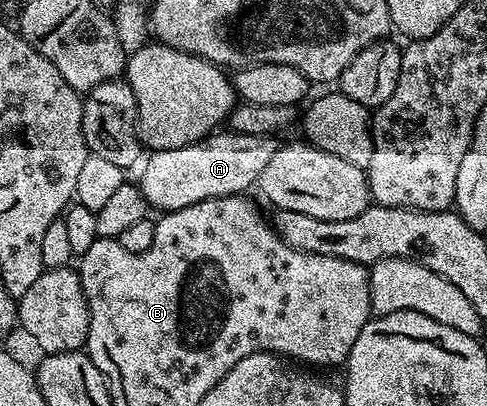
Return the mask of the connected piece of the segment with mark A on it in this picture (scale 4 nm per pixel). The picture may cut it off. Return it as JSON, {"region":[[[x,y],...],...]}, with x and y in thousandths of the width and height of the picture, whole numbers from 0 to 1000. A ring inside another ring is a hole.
{"region":[[[476,323],[439,325],[435,333],[411,345],[400,357],[378,357],[366,367],[326,367],[308,374],[296,389],[290,416],[290,446],[285,463],[294,470],[298,498],[316,517],[333,527],[357,525],[376,510],[392,510],[411,495],[423,495],[429,485],[483,485],[501,478],[530,453],[540,431],[540,419],[556,394],[556,382],[573,365],[571,350],[559,335],[534,337],[532,333],[507,333]]]}

